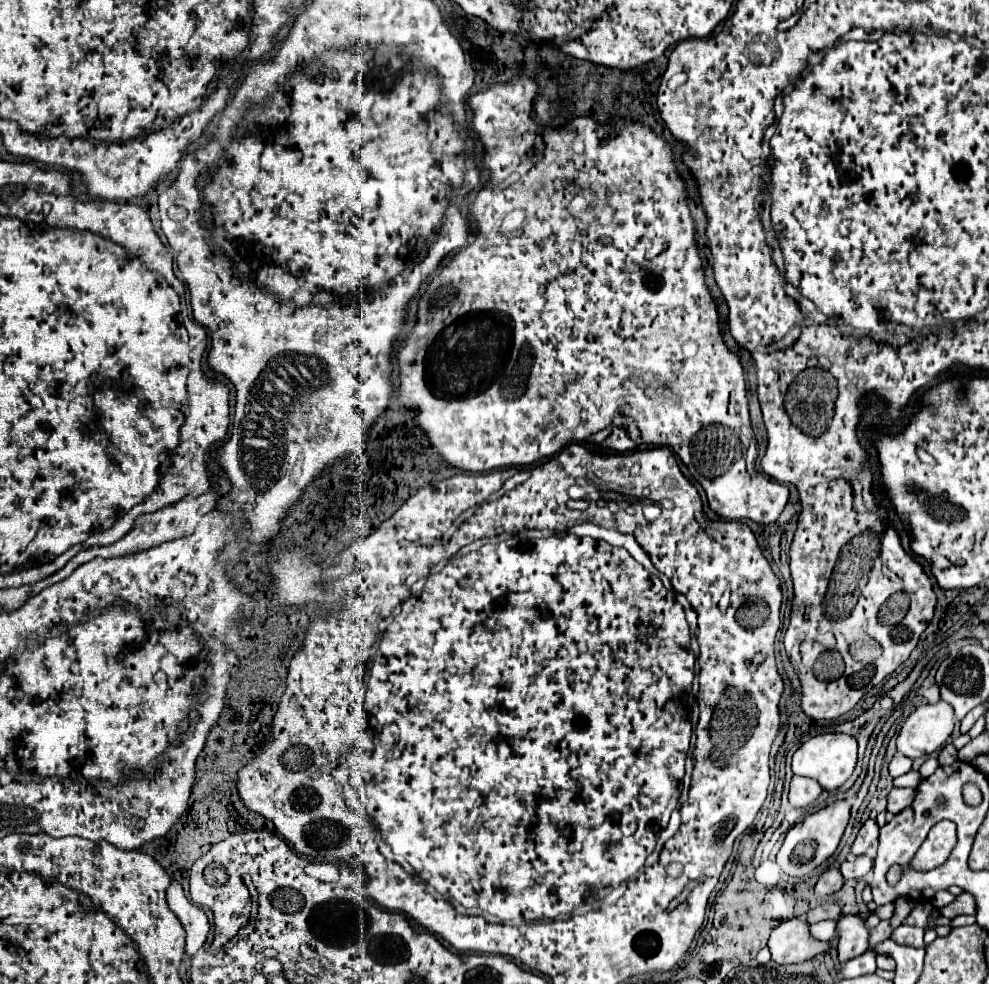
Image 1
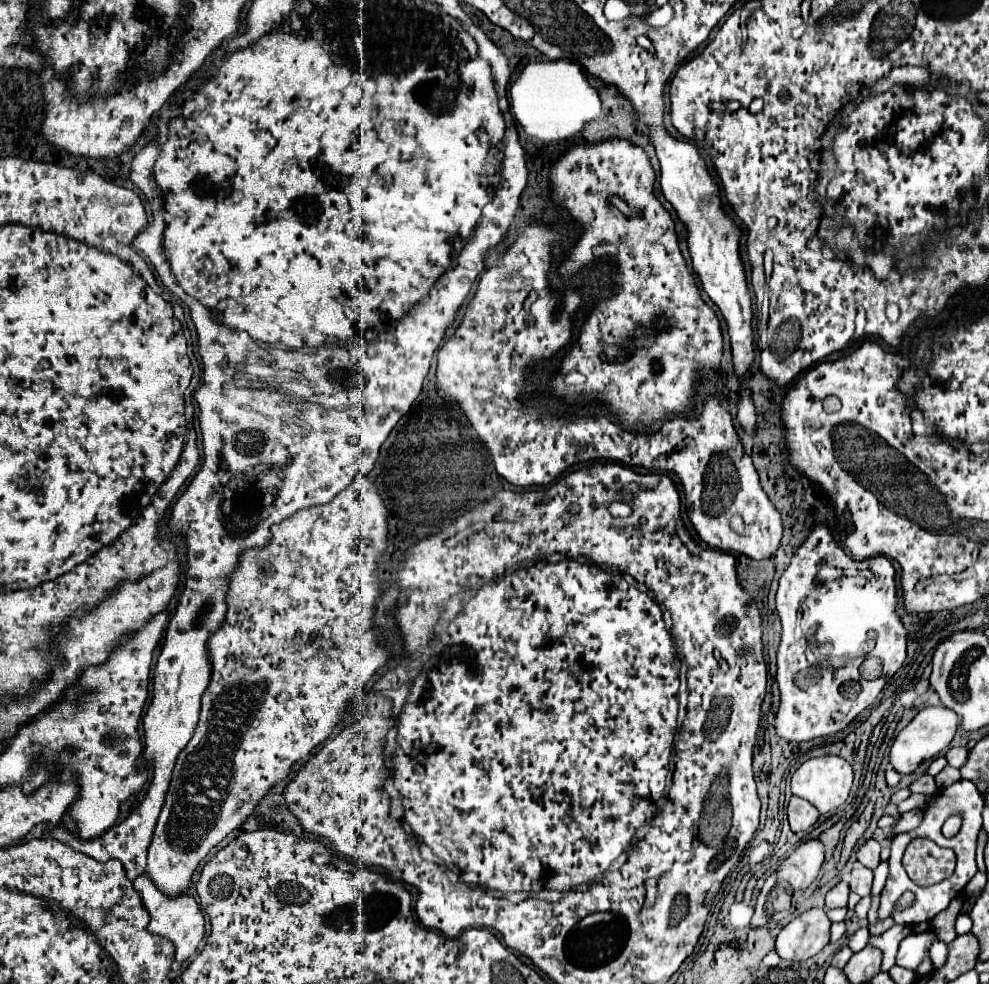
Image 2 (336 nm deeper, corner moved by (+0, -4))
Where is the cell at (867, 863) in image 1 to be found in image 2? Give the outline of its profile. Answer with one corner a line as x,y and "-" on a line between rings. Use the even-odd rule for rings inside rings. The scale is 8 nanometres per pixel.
859,861
853,865
853,871
851,871
851,891
865,897
871,893
871,885
873,885
873,871
863,867

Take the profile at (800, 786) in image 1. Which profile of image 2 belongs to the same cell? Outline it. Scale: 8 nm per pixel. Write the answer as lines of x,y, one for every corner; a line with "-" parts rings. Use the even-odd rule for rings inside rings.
791,797
787,811
789,811
791,831
795,831
795,833
797,831
807,831
819,819
819,811
813,809
811,803
807,803
805,799
799,799
799,797

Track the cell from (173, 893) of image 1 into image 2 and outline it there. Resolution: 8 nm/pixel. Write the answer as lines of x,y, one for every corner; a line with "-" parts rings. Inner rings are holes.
139,875
139,877
133,881
133,887
137,889
143,907
145,907
145,909
149,911
149,915
151,915
151,923
149,923
147,929
149,929
153,935
165,937
165,939
169,939
169,941
175,945
175,961
177,961
177,963
183,963
185,959
189,959
189,957
197,951
197,947
199,947
199,943
201,943
201,939
203,939
203,935
205,935
205,927
203,927
203,925
205,925
205,919
203,919
203,913
201,913
199,905
195,903
195,899
193,899
191,895
183,895
183,897
179,897
179,899
169,899
169,897
165,897
165,895
153,885
153,881
151,881
147,875

